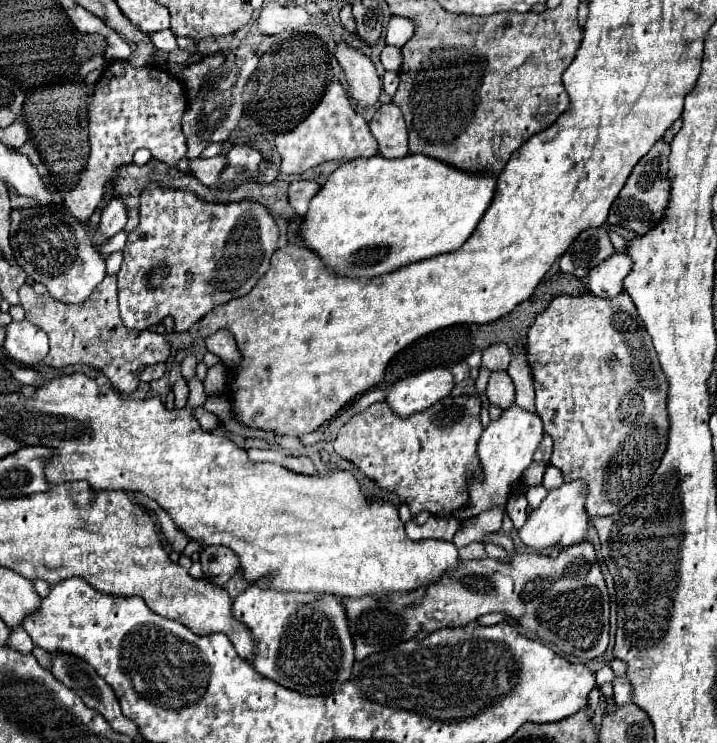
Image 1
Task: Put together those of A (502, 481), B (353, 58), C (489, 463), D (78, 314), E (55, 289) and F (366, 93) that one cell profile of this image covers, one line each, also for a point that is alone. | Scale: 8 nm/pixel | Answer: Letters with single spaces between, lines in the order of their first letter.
A C
B F
D
E

